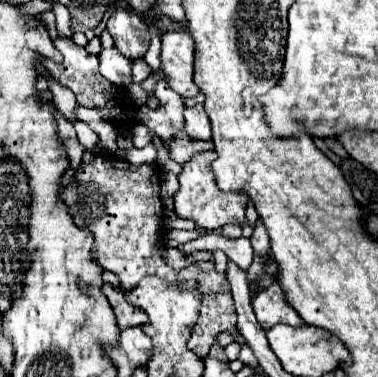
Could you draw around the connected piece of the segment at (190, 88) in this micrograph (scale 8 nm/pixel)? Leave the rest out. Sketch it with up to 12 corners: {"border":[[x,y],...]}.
{"border":[[189,32],[161,36],[161,70],[181,96],[197,96]]}

